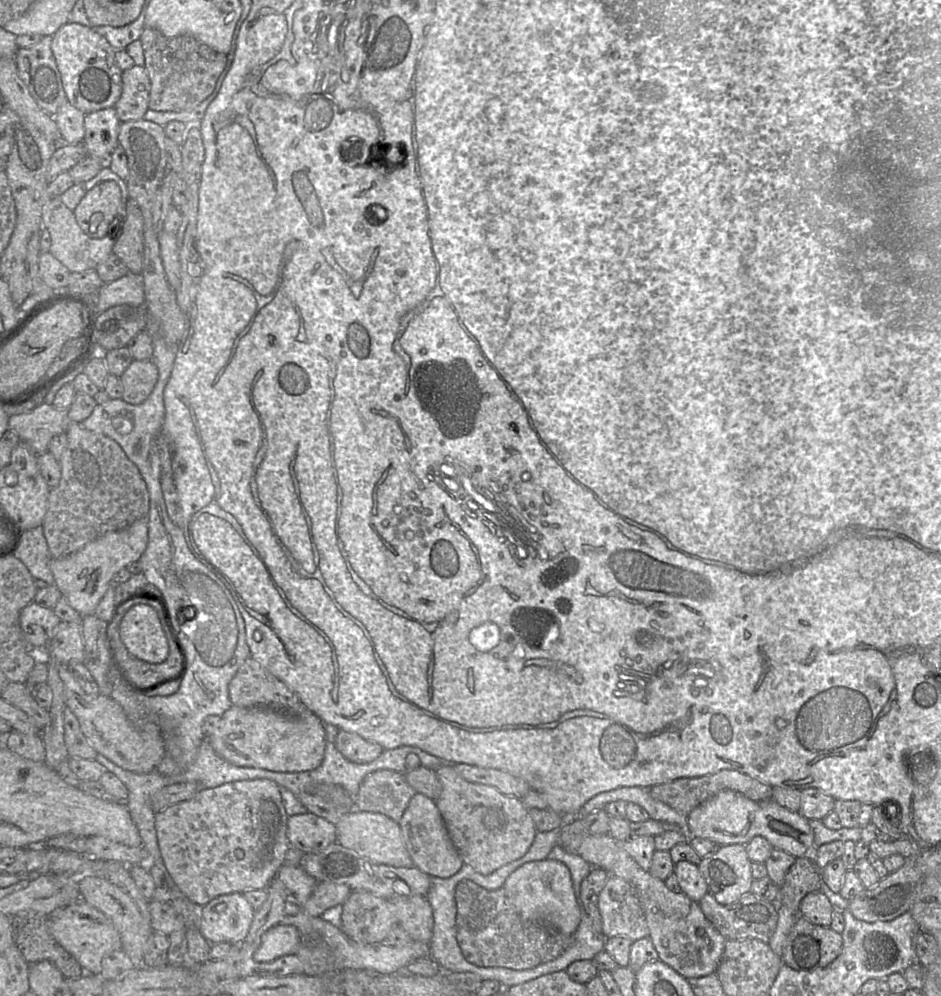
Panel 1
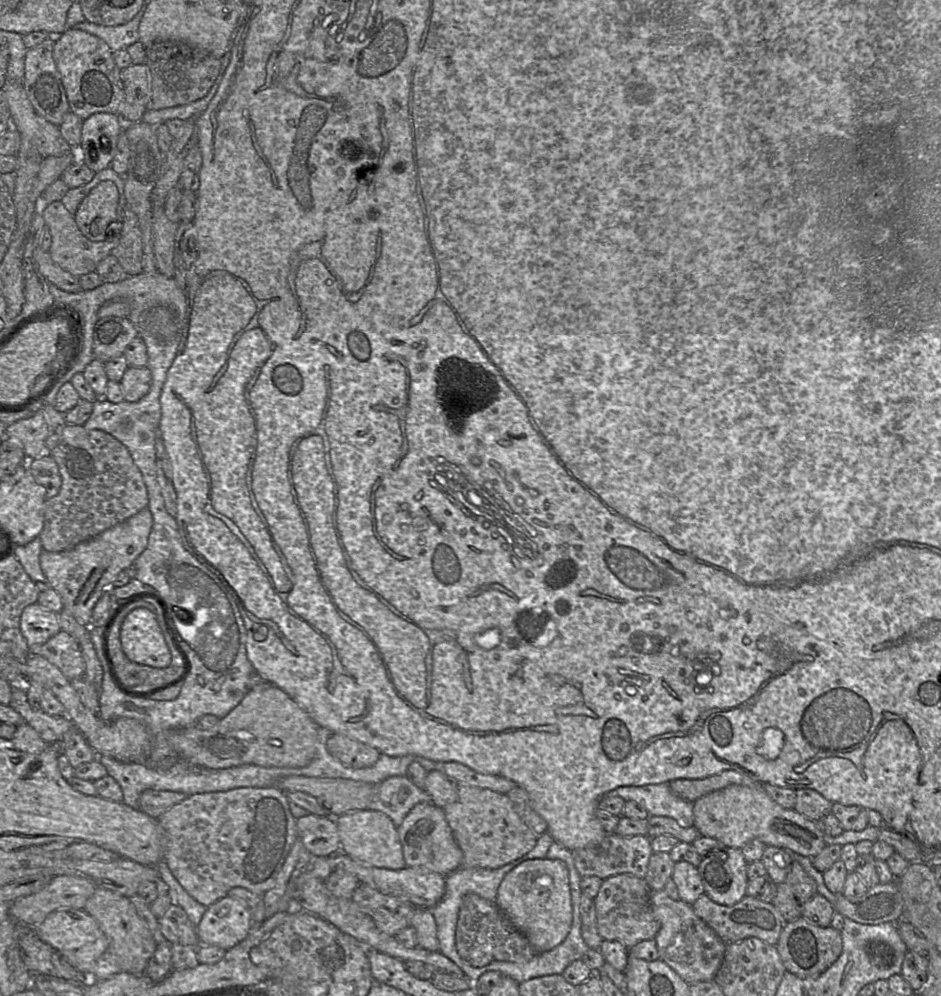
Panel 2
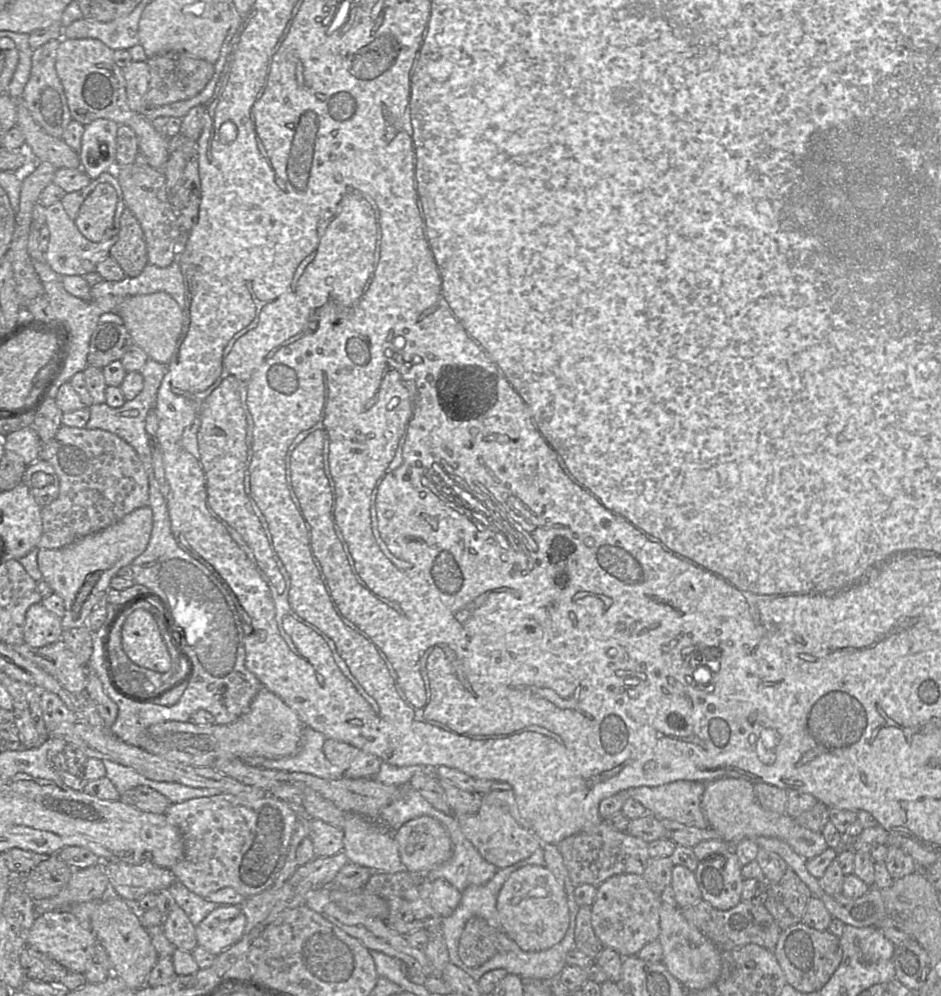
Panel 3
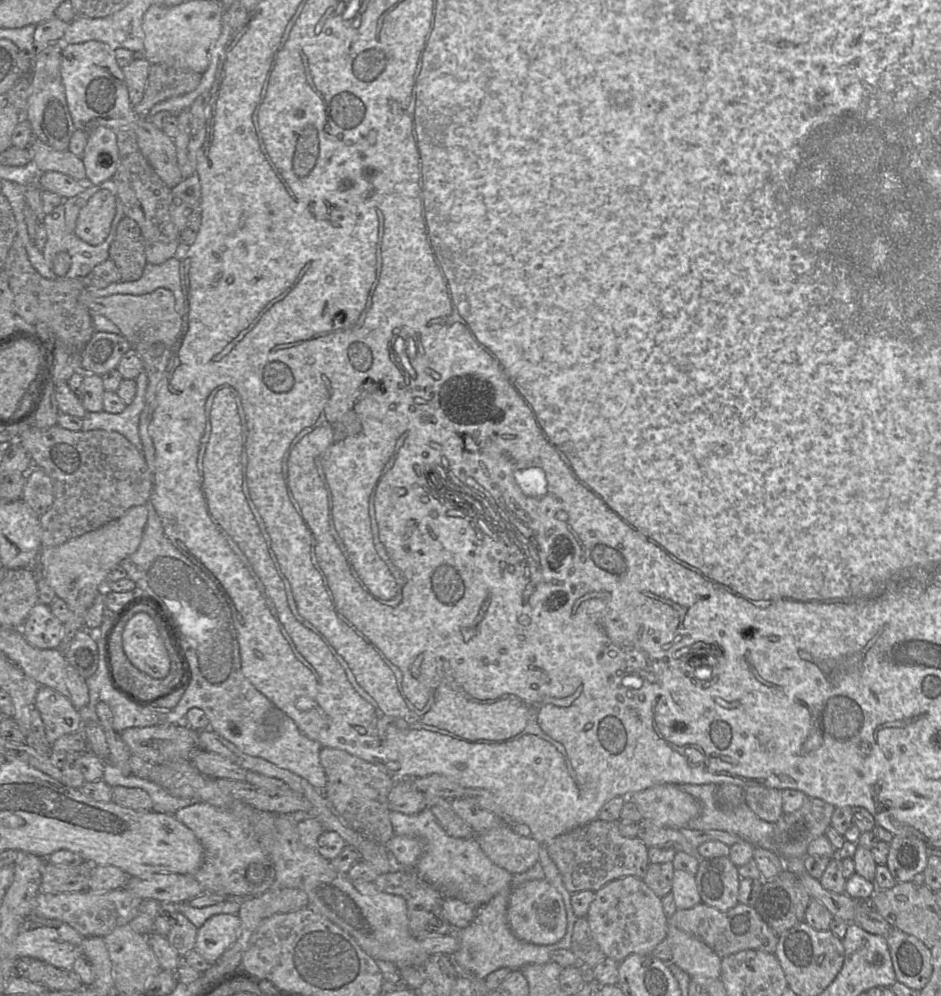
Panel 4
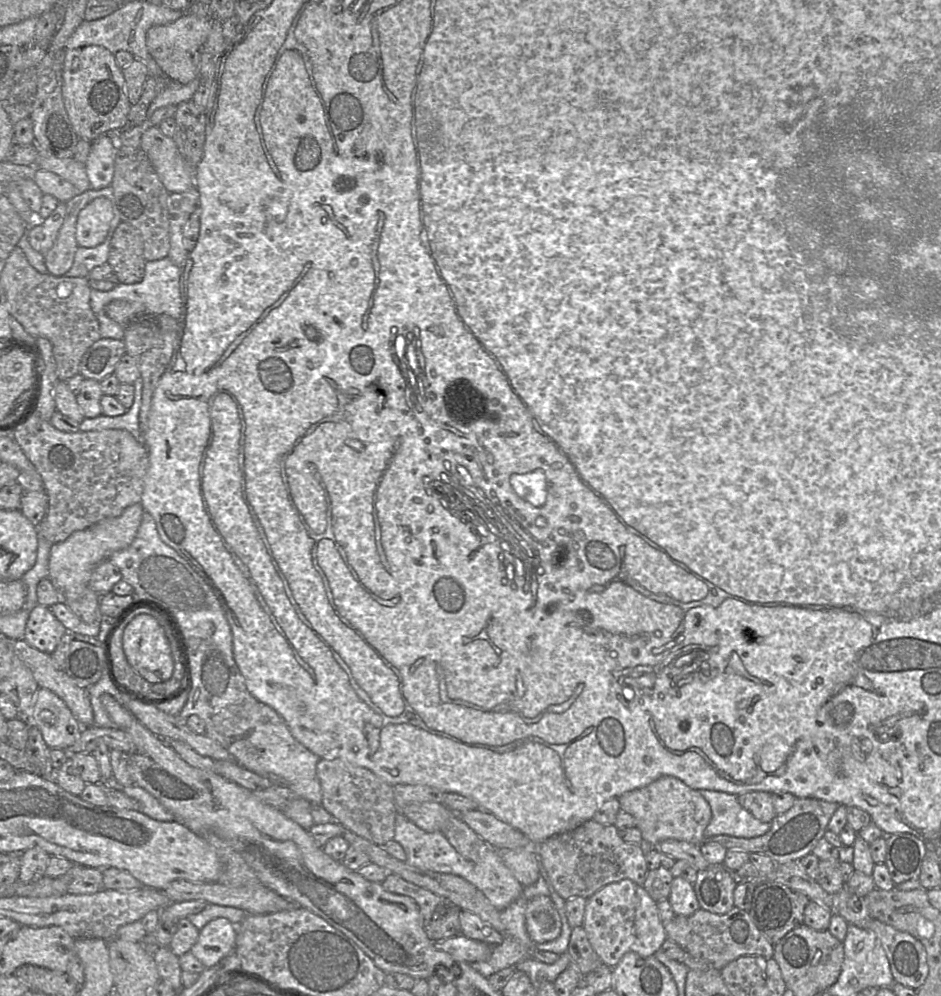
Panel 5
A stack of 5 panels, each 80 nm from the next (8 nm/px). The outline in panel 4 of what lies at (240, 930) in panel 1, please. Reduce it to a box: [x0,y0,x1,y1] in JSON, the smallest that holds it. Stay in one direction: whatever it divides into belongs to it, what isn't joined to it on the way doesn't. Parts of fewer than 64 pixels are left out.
[194,915,239,964]

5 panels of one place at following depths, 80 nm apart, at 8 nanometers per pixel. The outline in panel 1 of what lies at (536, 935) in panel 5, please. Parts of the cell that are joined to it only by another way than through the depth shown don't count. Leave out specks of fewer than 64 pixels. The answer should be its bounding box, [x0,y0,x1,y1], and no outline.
[502,859,581,936]

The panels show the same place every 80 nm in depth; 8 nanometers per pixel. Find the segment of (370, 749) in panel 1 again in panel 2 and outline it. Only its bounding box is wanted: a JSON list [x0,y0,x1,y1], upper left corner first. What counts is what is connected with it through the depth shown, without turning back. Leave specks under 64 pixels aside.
[326,733,380,769]

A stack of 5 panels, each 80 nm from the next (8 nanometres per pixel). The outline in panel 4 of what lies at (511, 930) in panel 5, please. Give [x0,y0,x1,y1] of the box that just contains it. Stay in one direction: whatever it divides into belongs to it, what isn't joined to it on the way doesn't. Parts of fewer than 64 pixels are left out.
[451,861,573,979]

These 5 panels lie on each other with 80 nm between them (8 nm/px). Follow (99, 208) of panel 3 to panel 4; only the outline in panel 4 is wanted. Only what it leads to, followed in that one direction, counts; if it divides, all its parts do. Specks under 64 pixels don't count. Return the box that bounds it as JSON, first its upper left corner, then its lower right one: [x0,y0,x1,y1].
[75,189,116,246]

